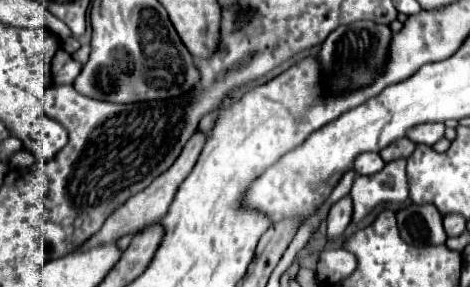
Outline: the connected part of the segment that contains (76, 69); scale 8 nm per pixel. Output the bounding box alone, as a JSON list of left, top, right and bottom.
[52,49,82,83]

